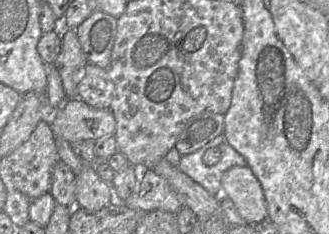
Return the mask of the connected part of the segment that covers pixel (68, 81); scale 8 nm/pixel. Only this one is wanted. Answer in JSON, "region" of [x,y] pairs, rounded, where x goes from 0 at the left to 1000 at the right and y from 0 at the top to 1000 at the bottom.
{"region":[[[179,120],[188,162],[185,214],[161,282],[173,295],[204,419],[234,419],[234,368],[267,274],[231,150],[231,128]]]}

